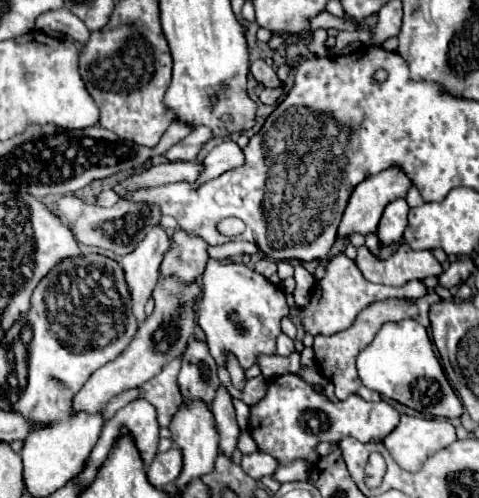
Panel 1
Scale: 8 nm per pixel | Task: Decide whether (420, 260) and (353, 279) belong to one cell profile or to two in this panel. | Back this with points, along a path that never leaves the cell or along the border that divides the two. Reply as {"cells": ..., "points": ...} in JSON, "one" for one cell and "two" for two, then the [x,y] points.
{"cells":"two","points":[[355,261],[362,275],[368,281],[375,284],[402,286],[408,283],[408,281],[423,281]]}

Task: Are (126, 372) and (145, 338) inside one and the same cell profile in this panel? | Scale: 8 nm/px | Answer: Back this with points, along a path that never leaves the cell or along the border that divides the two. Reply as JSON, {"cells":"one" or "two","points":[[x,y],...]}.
{"cells":"one","points":[[131,375]]}

